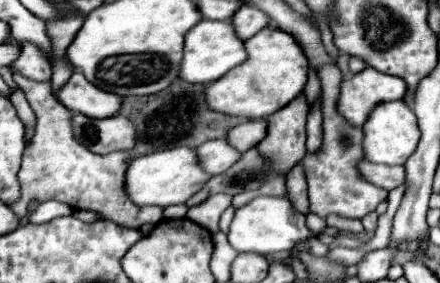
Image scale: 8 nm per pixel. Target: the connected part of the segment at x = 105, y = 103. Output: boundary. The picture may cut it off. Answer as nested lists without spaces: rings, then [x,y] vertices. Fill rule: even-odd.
[[[73,72],[67,84],[61,90],[57,90],[55,96],[61,100],[65,108],[85,114],[89,118],[115,116],[121,108],[121,96],[97,90],[97,86],[85,82],[85,76],[81,72]]]

